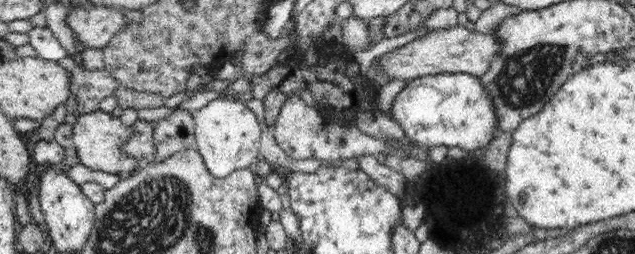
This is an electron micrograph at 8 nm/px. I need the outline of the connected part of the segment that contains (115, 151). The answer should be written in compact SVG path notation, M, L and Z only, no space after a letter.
M95 109L91 113L81 114L73 126L73 146L76 148L76 156L79 164L93 171L103 171L113 175L125 176L137 165L139 159L134 155L128 155L124 151L124 145L132 138L135 126L130 126L121 122L119 116L114 116L111 112Z

